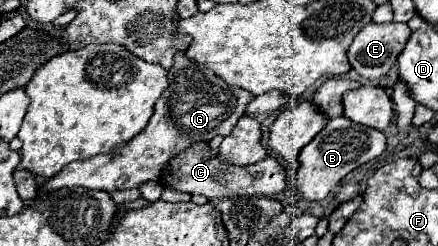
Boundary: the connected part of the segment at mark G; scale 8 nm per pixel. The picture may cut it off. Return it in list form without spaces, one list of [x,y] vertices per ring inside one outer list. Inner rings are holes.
[[[180,51],[174,57],[174,65],[168,69],[168,89],[158,99],[148,125],[132,141],[114,149],[114,153],[96,155],[86,161],[74,161],[72,165],[66,165],[64,171],[40,187],[38,199],[42,199],[44,193],[60,187],[86,187],[110,193],[114,189],[134,189],[140,183],[156,181],[160,179],[164,165],[168,165],[178,151],[184,151],[196,141],[210,141],[216,135],[226,137],[236,125],[238,117],[244,115],[246,105],[252,99],[252,93],[224,83],[222,77],[216,77],[216,73],[212,73],[208,67],[196,63],[194,59],[186,57],[184,51]]]

